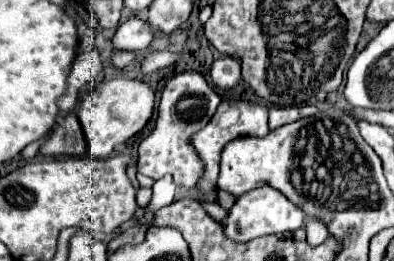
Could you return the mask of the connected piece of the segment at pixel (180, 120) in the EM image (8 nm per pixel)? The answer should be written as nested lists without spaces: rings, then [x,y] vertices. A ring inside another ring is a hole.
[[[181,72],[171,78],[161,94],[159,116],[153,132],[139,144],[137,170],[153,180],[169,174],[177,186],[195,188],[203,174],[203,162],[189,146],[189,136],[201,130],[215,114],[221,98],[209,98],[209,84],[201,72]]]

